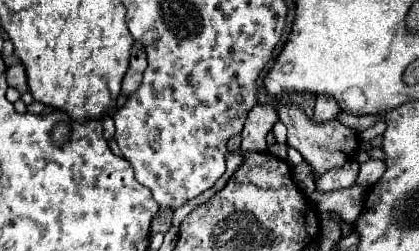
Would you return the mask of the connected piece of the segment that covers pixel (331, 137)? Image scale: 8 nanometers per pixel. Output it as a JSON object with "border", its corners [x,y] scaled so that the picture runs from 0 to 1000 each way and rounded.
{"border":[[[680,406],[661,430],[661,454],[666,454],[666,478],[685,502],[685,574],[704,598],[714,598],[728,637],[742,653],[752,701],[771,693],[776,677],[790,677],[800,661],[814,661],[823,653],[828,637],[838,637],[857,590],[857,542],[819,502],[809,478],[795,478],[795,486],[766,486],[766,494],[752,494],[718,430],[718,414],[709,406]]]}

